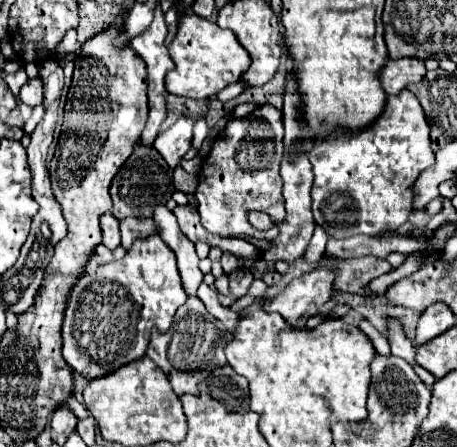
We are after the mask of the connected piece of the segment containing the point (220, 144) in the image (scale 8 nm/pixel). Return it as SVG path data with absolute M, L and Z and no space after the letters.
M267 104L253 111L249 117L241 117L231 121L213 141L211 153L205 157L201 173L199 173L199 185L195 191L197 199L197 211L201 215L201 225L219 237L237 237L237 233L245 233L255 239L267 239L273 241L279 233L279 229L269 229L269 231L257 231L247 223L247 211L257 209L265 211L273 217L273 221L279 225L285 219L285 201L281 195L281 177L279 177L279 163L283 155L283 123L281 123L281 113L275 107Z

